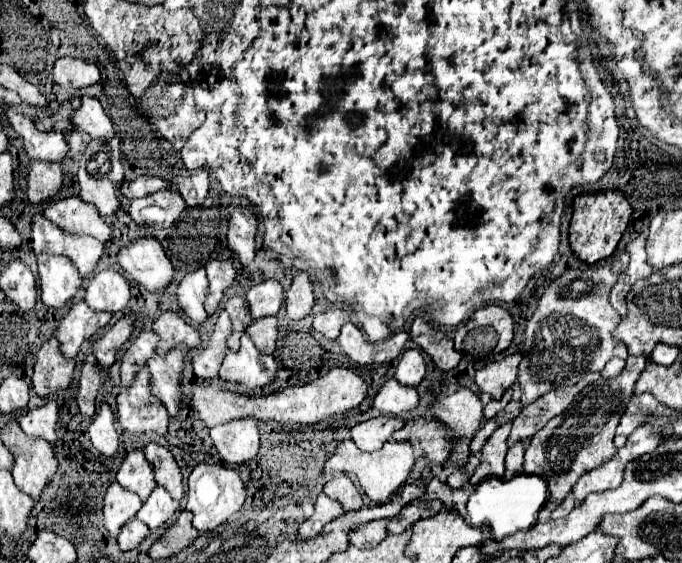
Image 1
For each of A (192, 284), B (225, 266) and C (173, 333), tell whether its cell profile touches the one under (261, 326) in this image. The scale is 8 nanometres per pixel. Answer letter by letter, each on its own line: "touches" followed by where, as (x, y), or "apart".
A: apart
B: apart
C: apart

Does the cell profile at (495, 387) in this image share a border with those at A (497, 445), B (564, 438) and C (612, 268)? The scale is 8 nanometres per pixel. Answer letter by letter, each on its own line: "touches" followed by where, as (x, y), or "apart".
A: apart
B: apart
C: touches (518, 367)

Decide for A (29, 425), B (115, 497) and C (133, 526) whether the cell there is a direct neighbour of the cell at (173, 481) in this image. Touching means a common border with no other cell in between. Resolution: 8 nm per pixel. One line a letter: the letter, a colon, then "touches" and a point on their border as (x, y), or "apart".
A: apart
B: apart
C: apart

